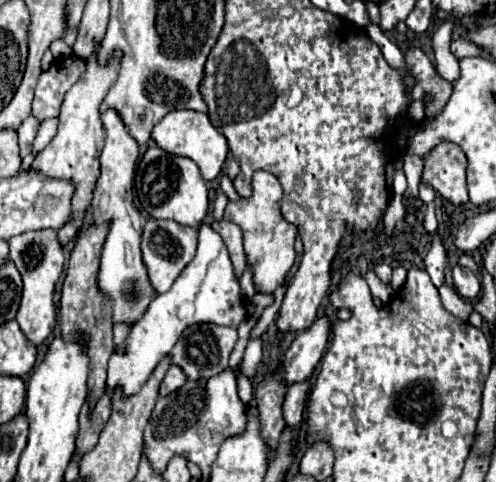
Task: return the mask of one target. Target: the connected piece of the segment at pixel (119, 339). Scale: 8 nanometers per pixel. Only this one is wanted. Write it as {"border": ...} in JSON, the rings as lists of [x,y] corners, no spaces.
{"border":[[[126,322],[114,324],[114,344],[116,344],[116,350],[124,350],[124,338],[128,338],[130,330],[132,330],[132,324],[126,324]]]}

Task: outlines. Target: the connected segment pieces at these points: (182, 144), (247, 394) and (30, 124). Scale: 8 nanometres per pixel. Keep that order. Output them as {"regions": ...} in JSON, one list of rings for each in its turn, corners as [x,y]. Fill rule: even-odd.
{"regions":[[[[172,110],[168,112],[152,130],[152,140],[166,152],[176,154],[176,156],[186,156],[196,162],[200,168],[200,174],[204,180],[214,180],[226,160],[228,154],[228,144],[226,138],[210,124],[208,116],[202,112],[194,110]]],[[[238,376],[238,398],[248,404],[252,400],[252,384],[246,376]]],[[[32,114],[20,124],[18,128],[18,142],[20,142],[20,156],[26,156],[28,152],[32,152],[32,142],[38,134],[38,126],[40,122],[36,122],[36,118],[32,118]]]]}

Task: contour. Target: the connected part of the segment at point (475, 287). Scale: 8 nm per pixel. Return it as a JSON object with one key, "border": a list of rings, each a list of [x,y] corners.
{"border":[[[454,264],[452,266],[452,278],[454,278],[454,288],[462,298],[472,300],[480,294],[480,280],[472,270],[468,270],[460,264]]]}

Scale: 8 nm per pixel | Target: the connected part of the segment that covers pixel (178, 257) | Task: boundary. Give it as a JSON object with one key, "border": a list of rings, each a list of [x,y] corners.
{"border":[[[150,218],[144,226],[144,232],[142,232],[140,250],[142,250],[142,258],[144,258],[144,264],[146,264],[152,288],[158,294],[162,294],[172,286],[176,276],[194,258],[194,254],[196,254],[196,228],[182,226],[182,224],[172,222],[172,220],[154,220],[154,218]]]}

